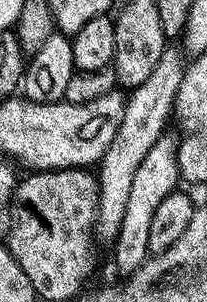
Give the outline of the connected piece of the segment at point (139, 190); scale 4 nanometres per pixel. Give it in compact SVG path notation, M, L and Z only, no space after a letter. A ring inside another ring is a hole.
M166 132L161 139L143 156L143 164L139 164L135 171L135 177L131 184L131 193L127 199L127 209L123 211L123 224L117 234L113 246L113 262L122 270L122 275L128 276L134 270L143 265L146 258L150 257L149 245L147 244L147 232L151 232L151 216L155 216L155 208L163 199L178 189L181 169L177 167L177 143L176 137Z

